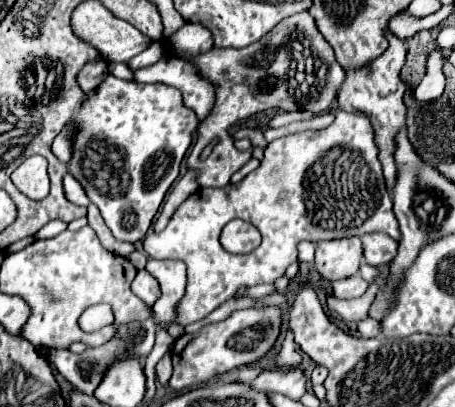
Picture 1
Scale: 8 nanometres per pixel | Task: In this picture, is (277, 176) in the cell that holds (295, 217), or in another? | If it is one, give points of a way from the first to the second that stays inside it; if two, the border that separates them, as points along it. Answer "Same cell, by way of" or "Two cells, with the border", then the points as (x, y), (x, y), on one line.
Same cell, by way of (297, 193)

